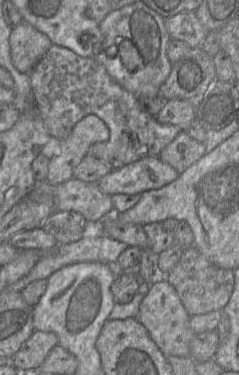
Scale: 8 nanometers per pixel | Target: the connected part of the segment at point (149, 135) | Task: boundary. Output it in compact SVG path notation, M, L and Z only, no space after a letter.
M52 44L29 73L35 105L51 137L65 139L75 124L87 115L98 116L109 129L109 139L93 144L88 154L121 168L145 157L158 156L182 131L170 124L161 124L141 108L137 98L107 73L93 58L82 57L72 50Z

